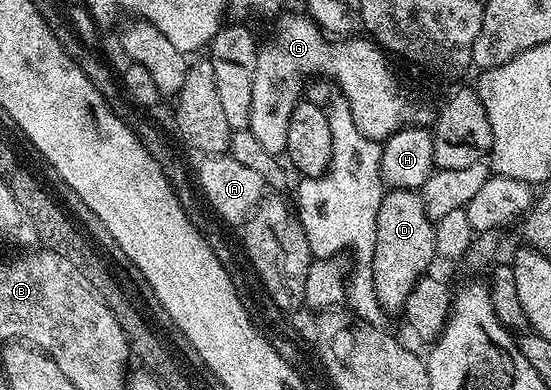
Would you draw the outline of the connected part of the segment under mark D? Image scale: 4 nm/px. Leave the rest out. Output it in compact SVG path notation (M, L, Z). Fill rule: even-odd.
M389 189L381 198L379 215L375 219L375 247L373 248L373 282L375 295L386 314L404 310L407 297L420 278L430 272L429 264L437 257L435 247L435 222L427 215L420 192L412 189Z

